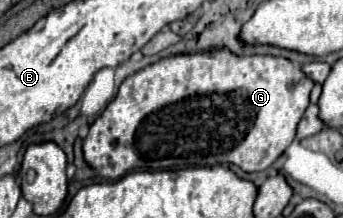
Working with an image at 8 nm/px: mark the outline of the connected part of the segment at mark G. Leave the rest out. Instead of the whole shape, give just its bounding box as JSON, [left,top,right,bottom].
[84,49,314,179]

